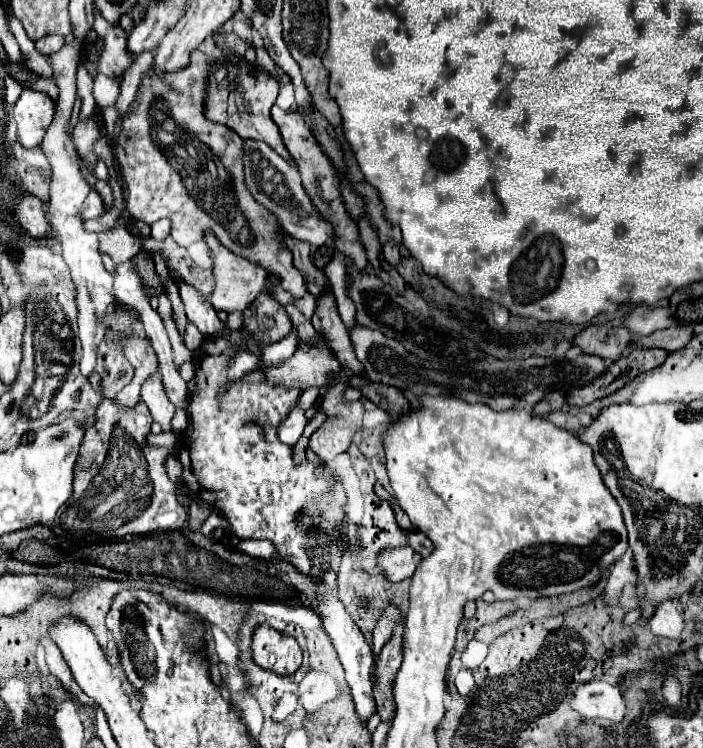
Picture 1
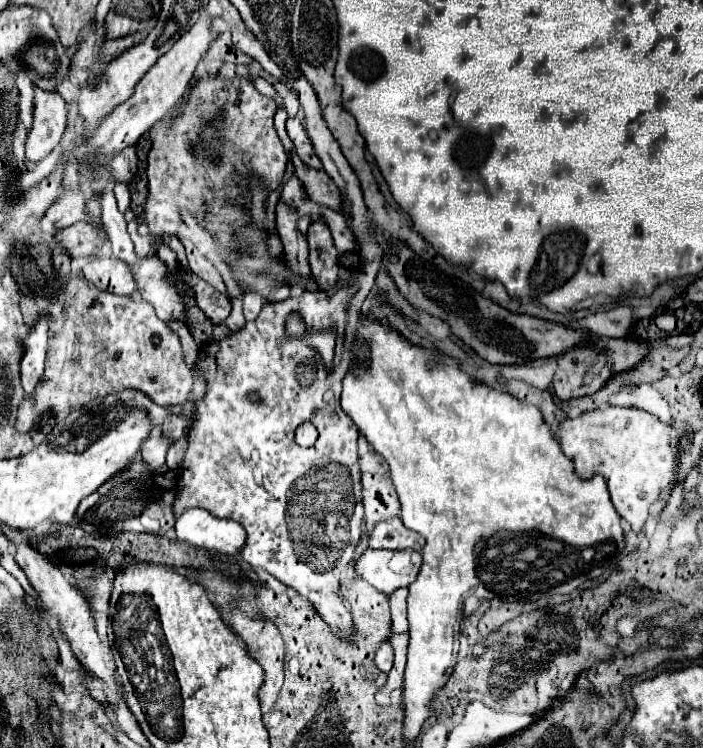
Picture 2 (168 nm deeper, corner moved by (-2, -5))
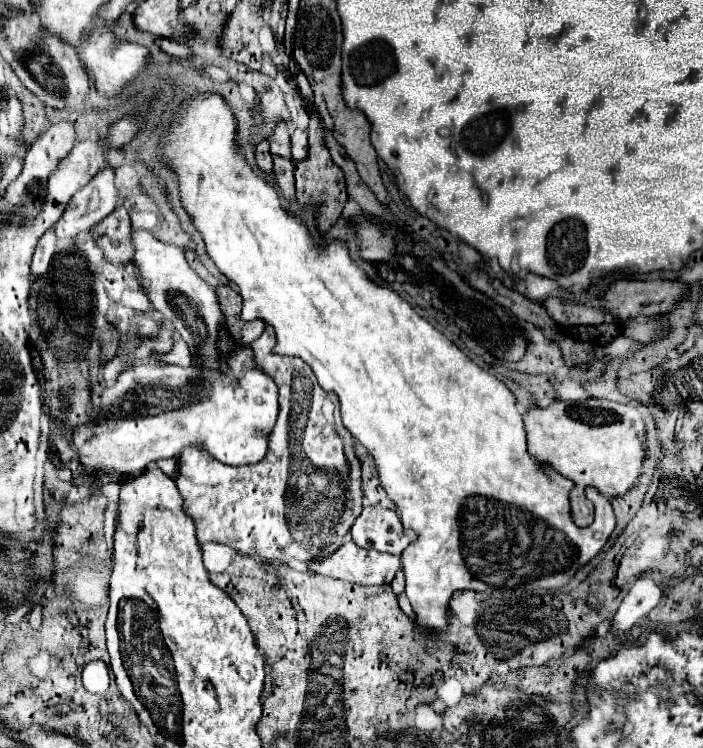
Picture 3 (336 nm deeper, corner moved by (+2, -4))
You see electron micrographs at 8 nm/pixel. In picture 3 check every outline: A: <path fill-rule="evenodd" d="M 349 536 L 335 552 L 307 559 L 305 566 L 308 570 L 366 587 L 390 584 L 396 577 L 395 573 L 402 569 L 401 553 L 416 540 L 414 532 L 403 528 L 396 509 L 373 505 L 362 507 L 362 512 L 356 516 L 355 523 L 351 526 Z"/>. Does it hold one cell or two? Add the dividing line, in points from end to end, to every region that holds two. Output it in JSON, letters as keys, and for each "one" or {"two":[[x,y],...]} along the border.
{"A":{"two":[[349,537],[361,547],[391,553],[399,557]]}}

